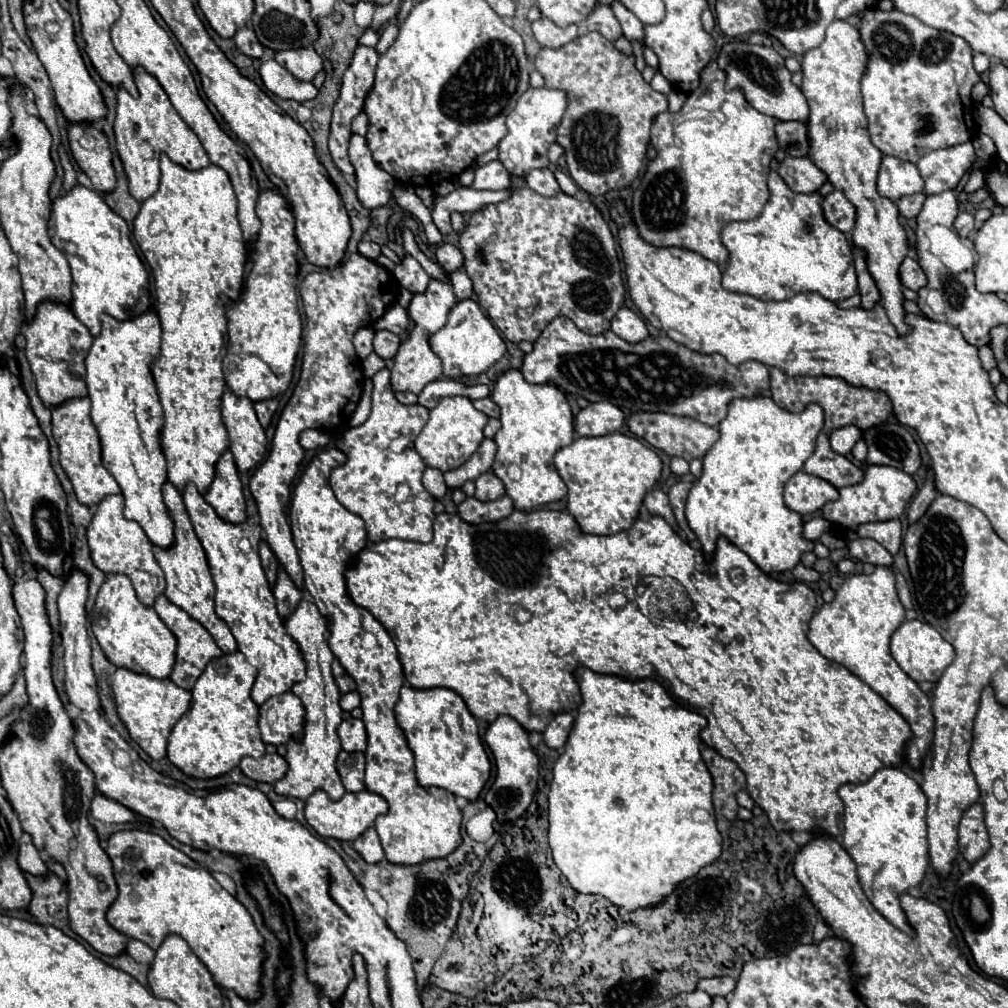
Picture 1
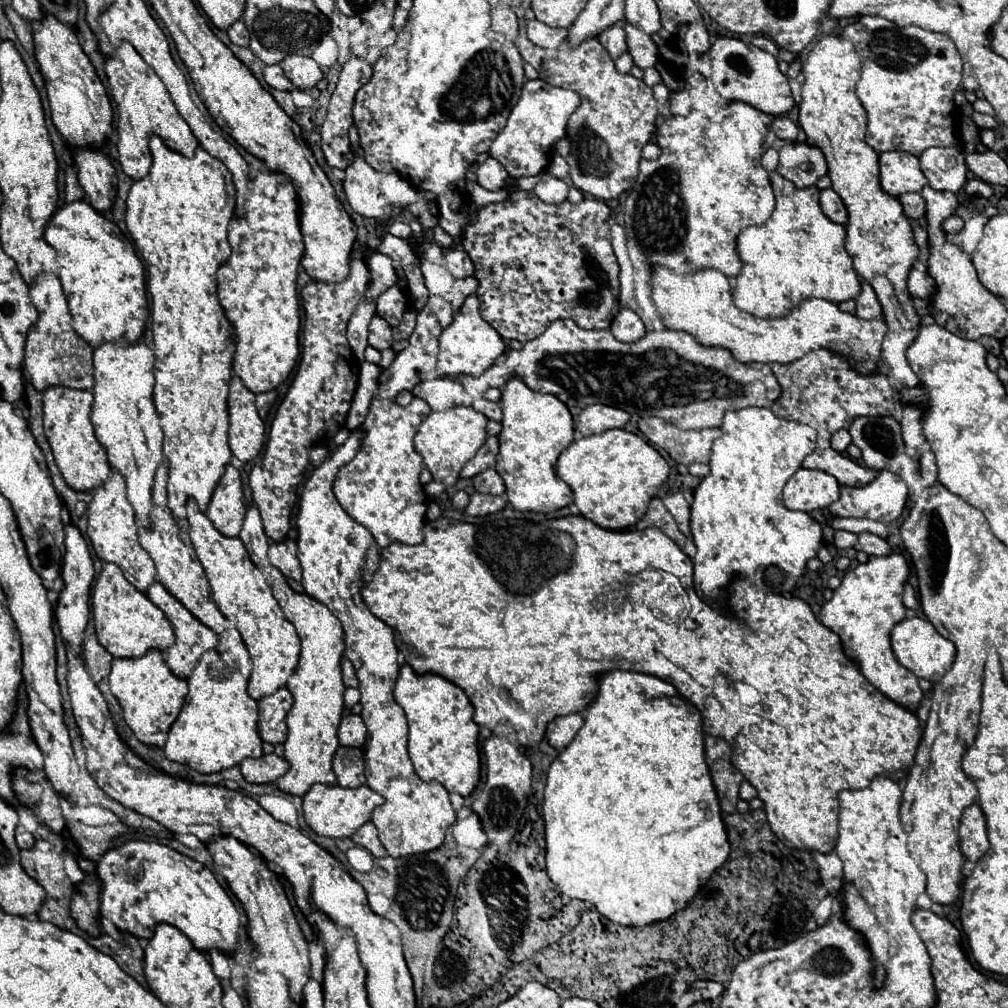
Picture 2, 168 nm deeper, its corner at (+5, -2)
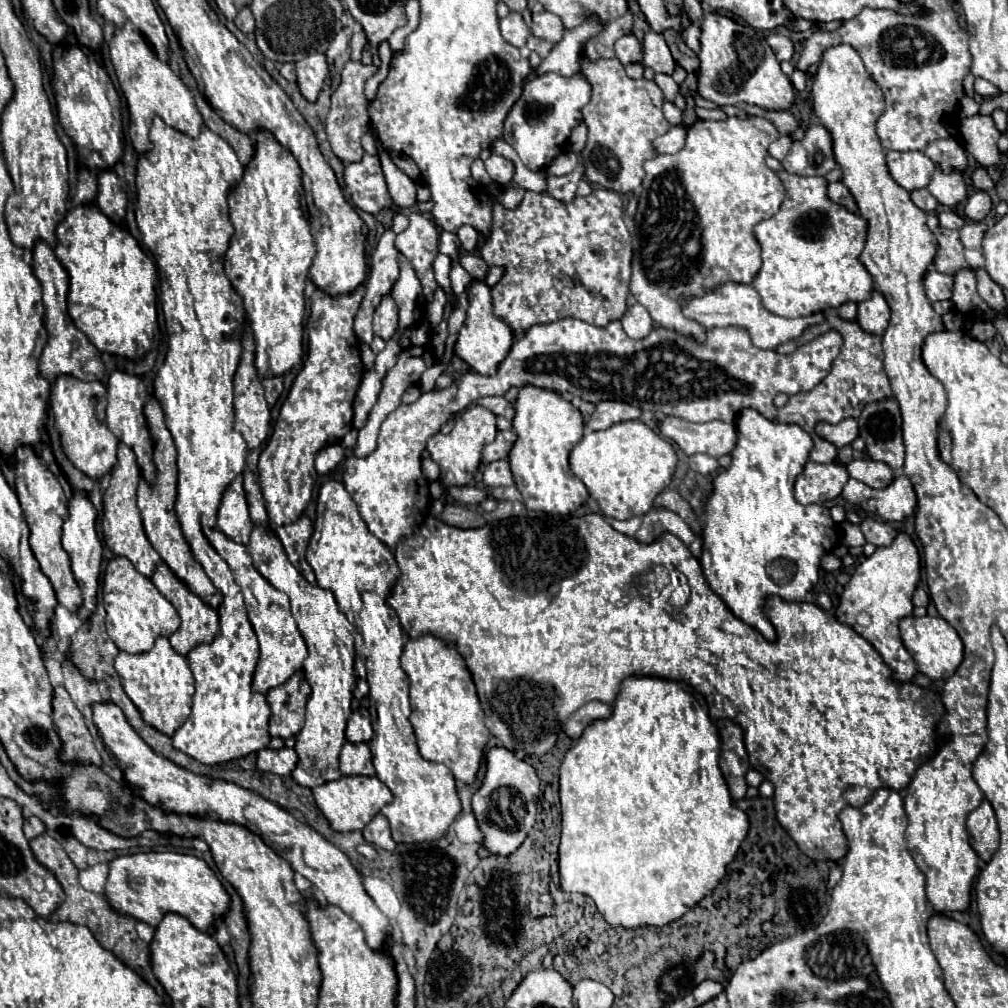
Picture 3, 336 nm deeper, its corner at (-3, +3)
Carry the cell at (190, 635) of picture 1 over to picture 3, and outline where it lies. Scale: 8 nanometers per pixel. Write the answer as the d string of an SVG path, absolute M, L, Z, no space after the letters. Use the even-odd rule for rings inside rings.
M163 562L159 564L159 568L155 570L153 574L153 584L157 586L157 590L175 606L175 610L179 612L179 618L181 618L181 626L179 630L169 638L173 650L181 656L187 656L195 646L199 644L205 644L205 642L213 642L213 638L217 638L217 634L221 632L219 630L219 614L217 610L213 610L211 606L205 606L205 602L201 598L197 598Z

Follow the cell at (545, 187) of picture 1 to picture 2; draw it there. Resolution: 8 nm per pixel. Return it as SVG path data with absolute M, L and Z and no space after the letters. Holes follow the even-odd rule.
M543 173L541 175L541 181L535 185L533 193L545 201L545 203L561 203L565 197L567 197L567 183L563 179L557 179L553 177L551 173Z

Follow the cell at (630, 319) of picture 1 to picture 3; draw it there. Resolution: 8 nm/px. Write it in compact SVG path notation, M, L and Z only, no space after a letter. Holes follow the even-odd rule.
M635 304L635 306L627 308L627 312L621 318L621 322L623 322L625 334L629 338L635 338L635 340L645 338L653 330L653 320L651 320L647 308L643 308L641 304Z

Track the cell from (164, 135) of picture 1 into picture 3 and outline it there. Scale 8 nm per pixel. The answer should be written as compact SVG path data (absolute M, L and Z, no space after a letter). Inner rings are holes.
M127 22L123 28L115 30L115 36L113 36L109 48L113 50L111 62L115 66L115 74L119 78L119 86L125 94L129 114L131 114L131 126L129 126L131 144L139 154L145 154L147 150L151 150L149 128L151 128L153 116L159 116L167 126L171 126L191 138L197 138L201 134L203 118L195 106L193 94L179 80L179 76L165 62L161 62L157 58L157 54L153 52L153 48L145 40L145 36L141 32L137 32L137 28L131 22Z

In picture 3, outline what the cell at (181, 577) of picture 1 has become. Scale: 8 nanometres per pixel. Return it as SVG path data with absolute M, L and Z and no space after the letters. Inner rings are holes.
M151 398L145 406L145 418L147 418L147 424L149 424L149 430L151 430L151 436L155 440L155 466L157 466L157 478L155 478L155 484L153 488L141 480L139 482L139 488L137 488L137 502L139 502L139 510L141 510L141 518L143 518L143 528L145 528L145 534L151 542L151 546L159 552L161 560L171 568L171 572L183 580L189 590L199 596L205 604L209 604L211 608L219 608L223 598L221 598L221 592L213 586L213 582L209 580L209 576L205 574L205 570L201 570L201 564L193 558L191 550L189 550L189 544L181 532L181 526L179 526L179 520L175 516L175 498L177 498L177 450L175 450L175 444L173 444L173 438L171 438L171 432L167 430L165 426L165 418L163 418L163 410L159 406L159 402L155 398Z

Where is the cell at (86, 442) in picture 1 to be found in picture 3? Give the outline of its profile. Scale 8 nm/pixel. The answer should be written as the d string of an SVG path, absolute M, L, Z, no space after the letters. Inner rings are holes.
M59 376L51 390L51 410L55 416L55 428L61 436L61 448L71 464L87 474L89 478L103 478L109 474L117 462L119 438L107 428L105 408L107 408L107 388L93 380L81 382L73 376Z

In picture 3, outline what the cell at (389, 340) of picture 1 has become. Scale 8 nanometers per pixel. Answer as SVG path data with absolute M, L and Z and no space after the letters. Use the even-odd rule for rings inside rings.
M387 294L379 308L375 310L375 316L373 316L373 330L375 330L375 336L383 338L385 342L391 340L397 330L399 330L399 320L397 320L397 304L393 302L393 298Z

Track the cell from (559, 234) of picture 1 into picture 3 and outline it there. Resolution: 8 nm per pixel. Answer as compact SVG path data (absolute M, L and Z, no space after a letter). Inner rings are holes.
M597 188L595 192L591 192L589 196L581 198L577 196L573 202L561 202L551 198L545 192L525 192L521 204L513 210L505 210L505 206L501 206L499 202L493 204L493 226L491 226L491 234L485 238L483 246L479 248L481 258L487 262L487 266L501 266L503 278L491 288L491 296L493 296L493 312L497 318L501 318L507 326L511 326L511 330L515 332L525 332L535 324L549 324L549 322L557 322L561 318L579 318L587 324L593 326L607 326L613 320L619 320L627 308L625 300L629 294L629 278L631 278L631 256L633 256L633 246L631 246L631 234L623 222L623 202L621 196L613 190L605 190L605 188Z

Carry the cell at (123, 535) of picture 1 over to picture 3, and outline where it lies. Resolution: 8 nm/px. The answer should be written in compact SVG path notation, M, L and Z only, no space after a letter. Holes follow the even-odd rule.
M119 444L117 464L111 472L109 488L103 494L103 524L101 524L101 530L103 530L105 544L113 554L131 560L131 564L135 566L135 570L139 574L151 578L155 568L161 564L161 556L149 544L145 530L143 530L143 524L141 524L141 514L139 514L139 508L137 508L137 482L139 480L141 480L141 474L139 474L137 462L135 462L135 454L131 452L129 446Z

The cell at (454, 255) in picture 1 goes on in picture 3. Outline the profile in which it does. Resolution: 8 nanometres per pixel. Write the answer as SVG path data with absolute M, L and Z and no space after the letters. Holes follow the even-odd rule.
M463 252L463 254L459 256L459 264L469 272L469 276L471 276L473 280L483 280L485 274L487 274L487 264L485 264L485 260L483 260L481 256L477 256L477 254Z

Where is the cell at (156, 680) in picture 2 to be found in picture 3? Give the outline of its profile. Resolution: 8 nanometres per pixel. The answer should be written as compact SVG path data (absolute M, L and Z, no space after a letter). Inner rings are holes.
M157 638L151 652L127 654L119 652L115 658L115 670L123 678L121 686L131 702L139 708L145 724L153 726L165 736L173 736L191 712L191 698L195 692L195 680L189 670L187 658L179 656L167 638Z

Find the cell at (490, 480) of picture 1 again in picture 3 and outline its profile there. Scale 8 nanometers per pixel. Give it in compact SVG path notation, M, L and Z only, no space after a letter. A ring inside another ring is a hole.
M497 460L485 466L483 470L483 482L487 488L497 488L497 486L513 486L513 476L509 470L507 460Z

